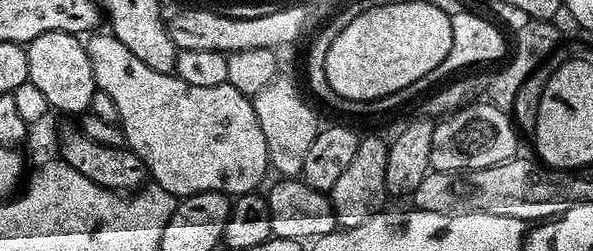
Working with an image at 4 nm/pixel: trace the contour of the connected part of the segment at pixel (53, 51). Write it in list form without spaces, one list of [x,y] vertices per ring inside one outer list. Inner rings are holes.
[[[44,33],[28,44],[26,56],[30,74],[28,82],[36,85],[36,89],[40,89],[44,97],[48,97],[51,109],[75,117],[89,112],[92,93],[96,88],[92,65],[88,61],[88,53],[79,36],[68,33]]]

